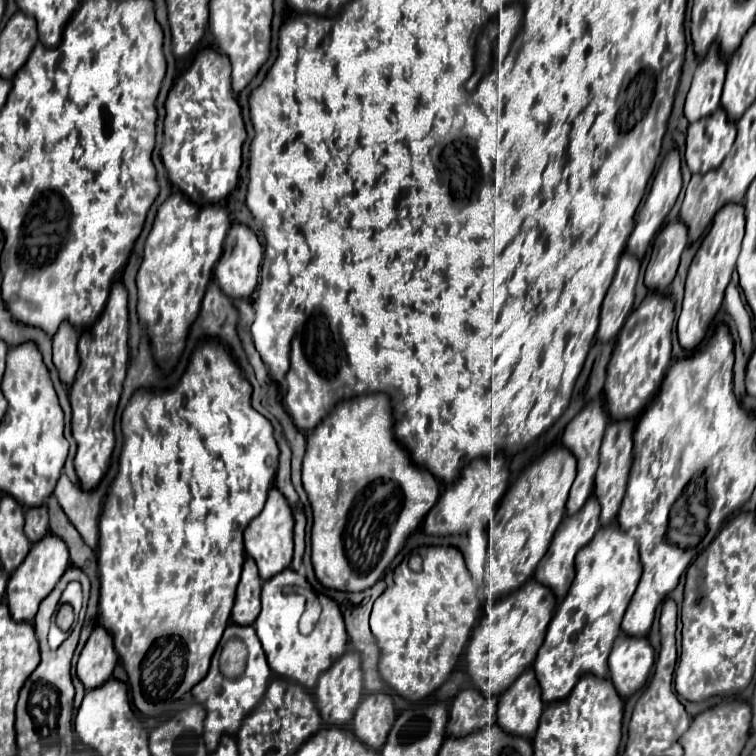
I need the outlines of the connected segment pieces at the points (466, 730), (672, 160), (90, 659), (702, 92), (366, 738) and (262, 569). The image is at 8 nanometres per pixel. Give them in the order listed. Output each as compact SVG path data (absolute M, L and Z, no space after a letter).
M475 688L459 692L451 702L447 736L463 738L485 726L493 726L495 710L497 710L495 698L483 698L483 694L479 694L479 690Z
M671 150L657 170L651 192L647 194L647 200L637 214L637 226L627 242L627 252L637 256L639 260L645 256L653 236L659 232L669 210L675 206L681 186L681 158L677 150Z
M97 626L79 656L77 678L83 682L85 690L93 690L95 686L101 686L111 678L115 664L117 654L111 642L111 634Z
M711 54L707 62L701 62L697 66L693 84L685 102L685 116L689 122L707 118L721 106L719 98L725 82L725 66L727 64L719 62L715 54Z
M367 694L353 718L353 734L367 748L381 750L387 742L387 734L395 722L395 708L387 694Z
M273 488L269 492L269 498L265 502L263 512L257 518L253 518L249 522L249 526L245 528L245 550L257 562L261 580L269 580L275 574L279 574L291 566L291 560L293 560L293 524L295 524L293 514L291 514L291 508L289 508L285 496L277 488Z

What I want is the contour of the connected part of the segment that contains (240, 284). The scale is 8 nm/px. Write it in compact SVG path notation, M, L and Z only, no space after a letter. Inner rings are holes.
M233 224L223 246L223 256L219 258L215 266L215 282L219 284L221 292L229 298L251 298L251 294L257 288L259 280L259 266L263 260L263 248L259 244L259 238L255 236L253 230L249 230L243 224Z

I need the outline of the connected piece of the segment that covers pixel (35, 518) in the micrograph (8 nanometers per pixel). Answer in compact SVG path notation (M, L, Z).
M39 506L39 510L25 510L25 536L31 544L39 542L47 536L47 506Z

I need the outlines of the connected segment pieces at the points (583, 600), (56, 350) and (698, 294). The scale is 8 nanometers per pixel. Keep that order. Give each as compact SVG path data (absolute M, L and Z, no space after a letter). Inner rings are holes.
M617 524L599 528L595 538L583 550L579 550L575 568L577 576L571 584L571 590L559 604L533 664L545 702L567 698L567 694L585 674L593 674L597 678L607 676L607 656L619 634L629 600L643 574L639 544Z
M63 322L53 338L53 364L59 370L61 382L69 388L75 382L75 374L79 370L79 354L77 354L77 330Z
M727 204L715 214L711 230L703 238L703 242L691 262L687 284L685 284L681 316L677 322L677 336L679 336L679 344L683 350L695 350L701 344L701 340L705 338L705 334L709 330L711 320L715 318L717 310L721 308L725 288L731 280L735 262L737 262L737 256L741 250L743 230L745 230L745 210L741 204Z

